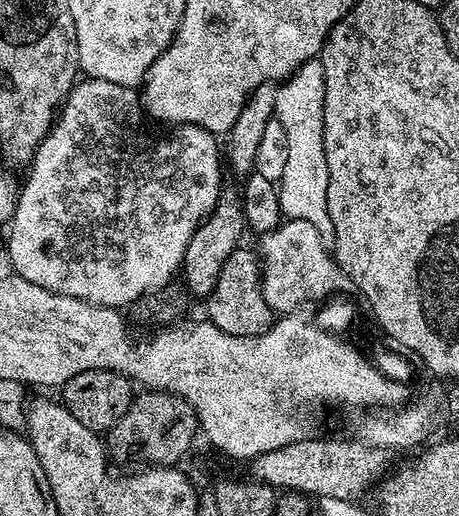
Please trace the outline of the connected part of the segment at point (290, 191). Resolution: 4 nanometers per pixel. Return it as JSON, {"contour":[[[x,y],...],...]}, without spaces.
{"contour":[[[320,58],[307,61],[277,88],[273,110],[287,133],[287,165],[279,184],[281,214],[285,219],[311,221],[329,248],[335,245],[335,225],[327,213],[327,157],[323,149],[323,97],[325,78]]]}

